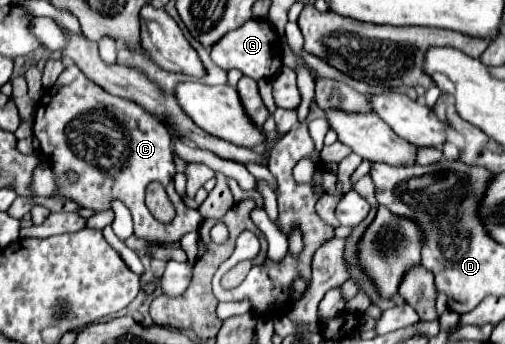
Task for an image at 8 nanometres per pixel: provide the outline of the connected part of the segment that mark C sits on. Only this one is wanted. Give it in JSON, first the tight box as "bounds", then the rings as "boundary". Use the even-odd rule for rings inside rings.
{"bounds":[33,64,199,246],"boundary":[[[69,64],[57,82],[43,92],[35,110],[33,132],[39,140],[41,154],[49,160],[55,174],[57,190],[51,198],[67,198],[93,212],[111,210],[111,202],[121,200],[133,216],[133,234],[141,240],[163,246],[179,242],[183,234],[199,228],[199,212],[189,208],[173,188],[175,164],[171,136],[165,124],[131,100],[121,100],[105,92],[101,86],[93,84],[93,80],[89,80],[75,64]],[[67,170],[77,172],[79,180],[75,184],[65,180]],[[149,182],[159,182],[167,190],[177,212],[173,222],[163,224],[147,210],[145,186]]]}

